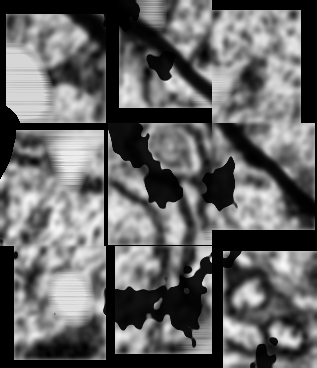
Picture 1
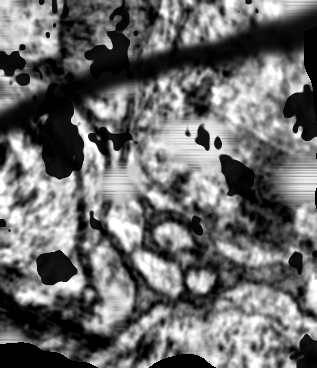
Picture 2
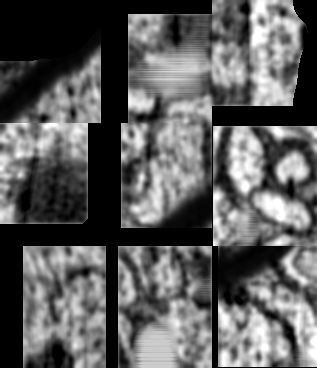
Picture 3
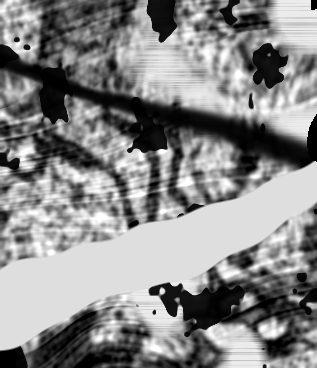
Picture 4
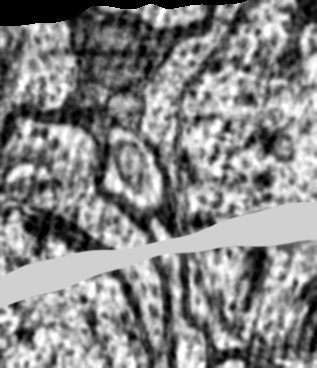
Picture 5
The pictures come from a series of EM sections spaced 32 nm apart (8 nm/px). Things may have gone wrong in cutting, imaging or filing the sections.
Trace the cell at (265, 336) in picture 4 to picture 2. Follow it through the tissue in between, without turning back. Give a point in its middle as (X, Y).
(201, 283)

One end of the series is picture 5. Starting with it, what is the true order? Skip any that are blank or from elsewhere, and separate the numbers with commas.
5, 4, 2, 3, 1

